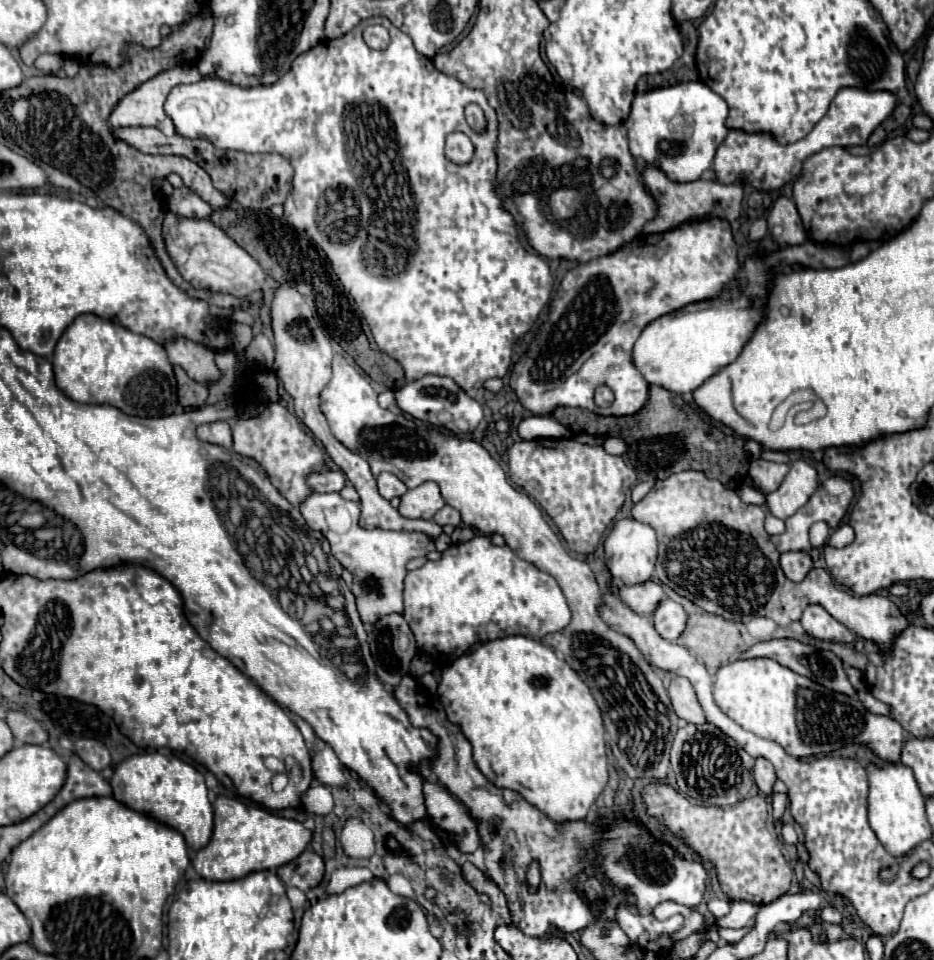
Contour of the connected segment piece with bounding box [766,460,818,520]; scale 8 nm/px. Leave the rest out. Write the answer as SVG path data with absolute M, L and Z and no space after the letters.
M796 460L790 466L790 472L786 474L782 486L776 492L766 496L770 512L776 518L786 520L788 516L792 516L798 508L802 508L808 502L816 486L818 486L816 468L804 460Z

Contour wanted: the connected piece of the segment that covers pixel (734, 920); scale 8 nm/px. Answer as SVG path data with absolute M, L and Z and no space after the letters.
M732 900L730 902L730 914L716 920L718 926L724 928L742 928L748 926L754 920L754 914L758 914L758 906L754 906L752 902L742 902L742 900Z

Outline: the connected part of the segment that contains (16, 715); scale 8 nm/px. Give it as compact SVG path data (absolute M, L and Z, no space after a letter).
M10 710L8 716L6 716L6 724L10 726L14 738L24 742L24 744L44 744L44 742L48 742L48 732L40 726L40 722L36 722L32 716L28 716L24 712Z

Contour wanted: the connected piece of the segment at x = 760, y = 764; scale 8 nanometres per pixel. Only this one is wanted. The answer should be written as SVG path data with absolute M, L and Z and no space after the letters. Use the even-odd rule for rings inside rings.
M758 758L756 760L756 766L754 766L754 780L760 788L760 792L764 796L772 796L774 794L774 782L776 782L776 774L774 774L774 766L764 760L764 758Z

